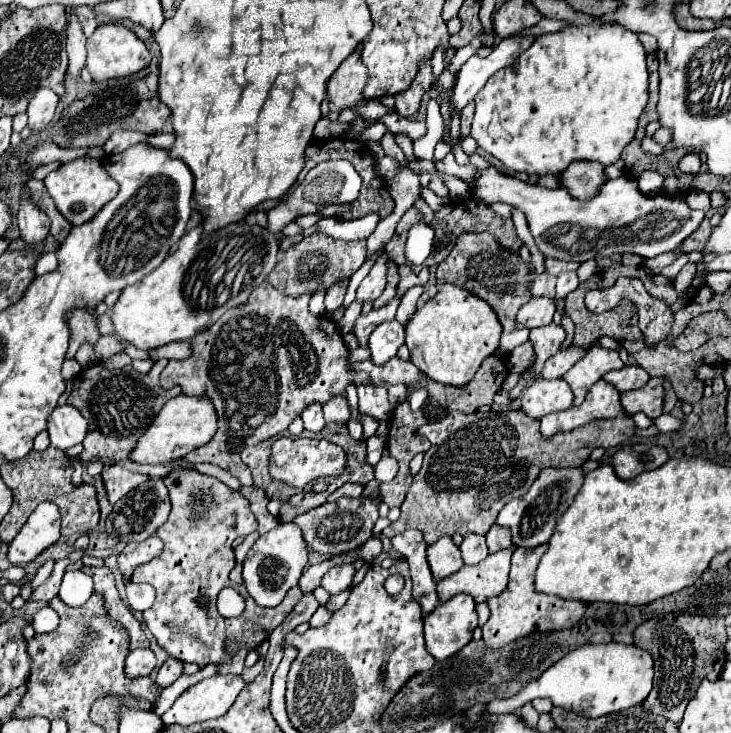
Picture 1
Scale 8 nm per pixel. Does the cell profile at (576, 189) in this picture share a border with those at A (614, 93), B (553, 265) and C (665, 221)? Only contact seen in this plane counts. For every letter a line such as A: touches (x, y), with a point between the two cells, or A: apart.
A: touches (583, 160)
B: apart
C: touches (584, 198)

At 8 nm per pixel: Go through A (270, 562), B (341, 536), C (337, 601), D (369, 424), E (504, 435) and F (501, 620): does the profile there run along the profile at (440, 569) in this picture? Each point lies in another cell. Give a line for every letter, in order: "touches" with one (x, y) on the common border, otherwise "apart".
A: apart
B: apart
C: apart
D: apart
E: touches (439, 538)
F: apart

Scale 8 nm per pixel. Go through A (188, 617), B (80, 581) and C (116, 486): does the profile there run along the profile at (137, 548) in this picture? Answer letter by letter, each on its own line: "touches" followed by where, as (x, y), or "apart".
A: touches (153, 558)
B: apart
C: apart

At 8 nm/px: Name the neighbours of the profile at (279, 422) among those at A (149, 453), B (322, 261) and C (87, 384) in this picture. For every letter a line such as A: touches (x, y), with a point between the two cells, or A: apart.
A: touches (215, 415)
B: touches (286, 293)
C: touches (161, 384)

